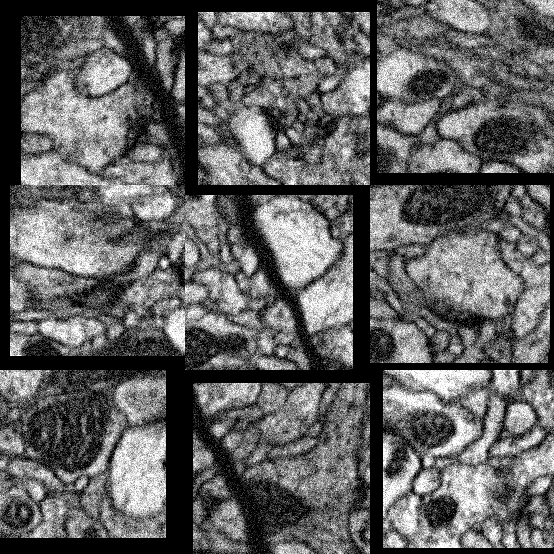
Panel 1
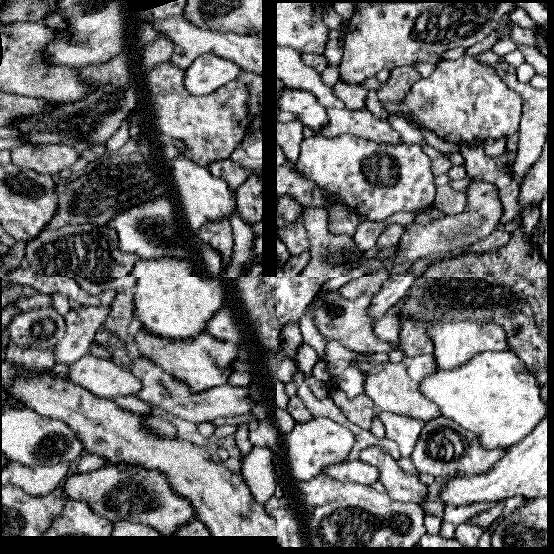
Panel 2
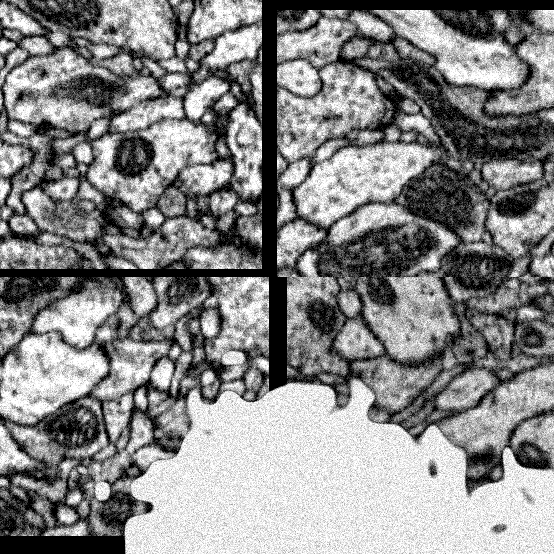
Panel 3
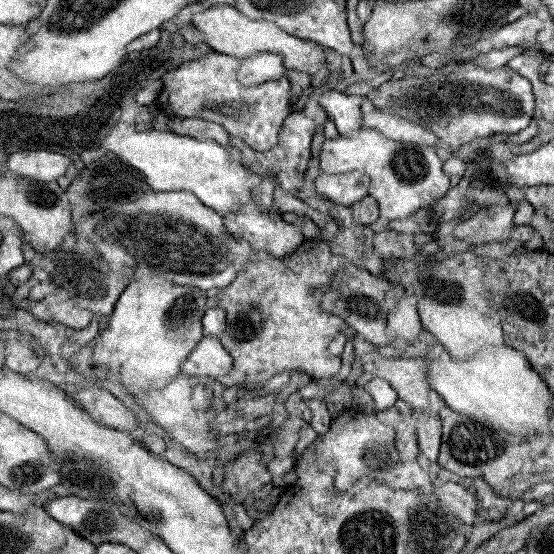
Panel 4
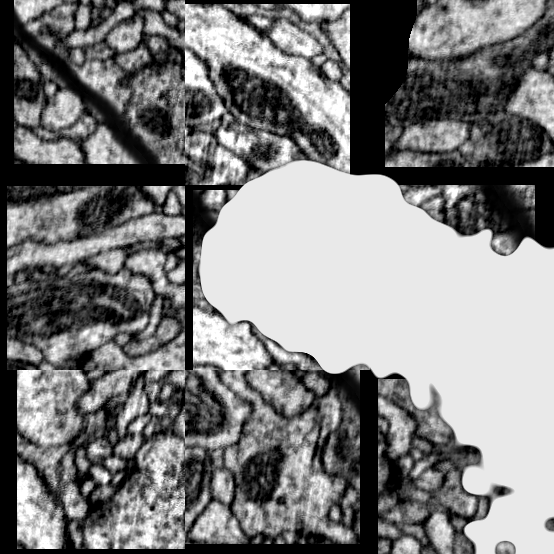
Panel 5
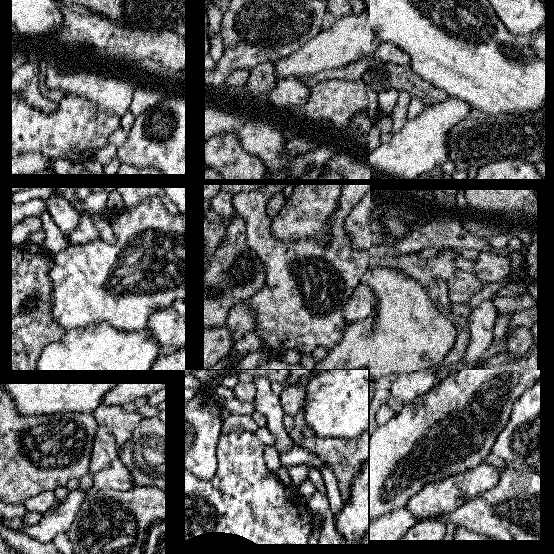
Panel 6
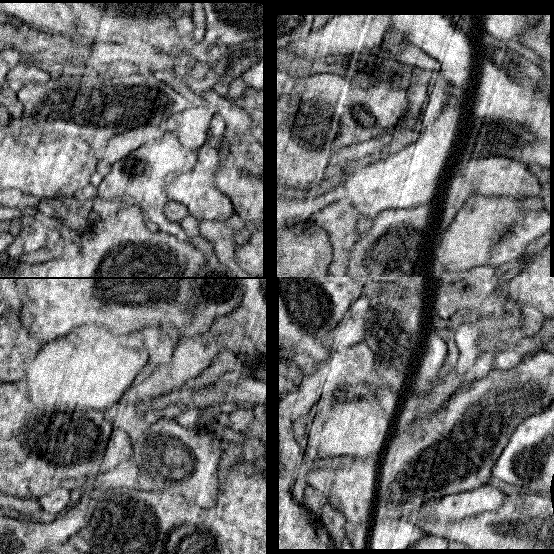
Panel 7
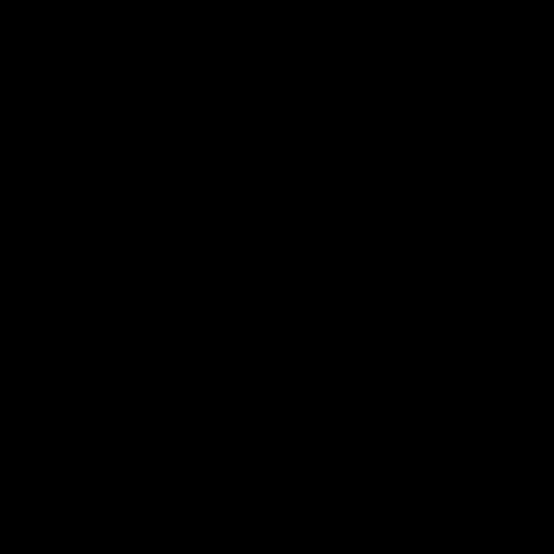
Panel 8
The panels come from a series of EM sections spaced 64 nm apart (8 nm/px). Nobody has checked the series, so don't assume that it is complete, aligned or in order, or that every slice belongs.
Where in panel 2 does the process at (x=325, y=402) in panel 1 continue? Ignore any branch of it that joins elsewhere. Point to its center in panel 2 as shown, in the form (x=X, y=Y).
(x=479, y=167)

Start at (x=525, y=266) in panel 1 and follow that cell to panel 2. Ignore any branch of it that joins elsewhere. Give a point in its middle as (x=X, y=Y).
(x=541, y=108)

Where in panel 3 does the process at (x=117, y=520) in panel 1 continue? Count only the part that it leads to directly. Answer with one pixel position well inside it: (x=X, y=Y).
(x=377, y=382)

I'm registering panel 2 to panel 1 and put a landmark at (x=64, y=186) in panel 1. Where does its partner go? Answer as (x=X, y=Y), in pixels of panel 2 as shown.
(x=48, y=12)

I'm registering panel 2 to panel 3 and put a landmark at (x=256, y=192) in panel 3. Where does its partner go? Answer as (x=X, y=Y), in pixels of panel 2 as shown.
(x=245, y=206)

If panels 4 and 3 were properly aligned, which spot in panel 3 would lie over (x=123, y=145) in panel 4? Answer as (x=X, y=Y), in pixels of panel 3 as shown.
(x=429, y=154)

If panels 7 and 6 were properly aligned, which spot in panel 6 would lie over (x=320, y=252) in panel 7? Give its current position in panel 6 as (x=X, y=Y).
(x=335, y=206)

